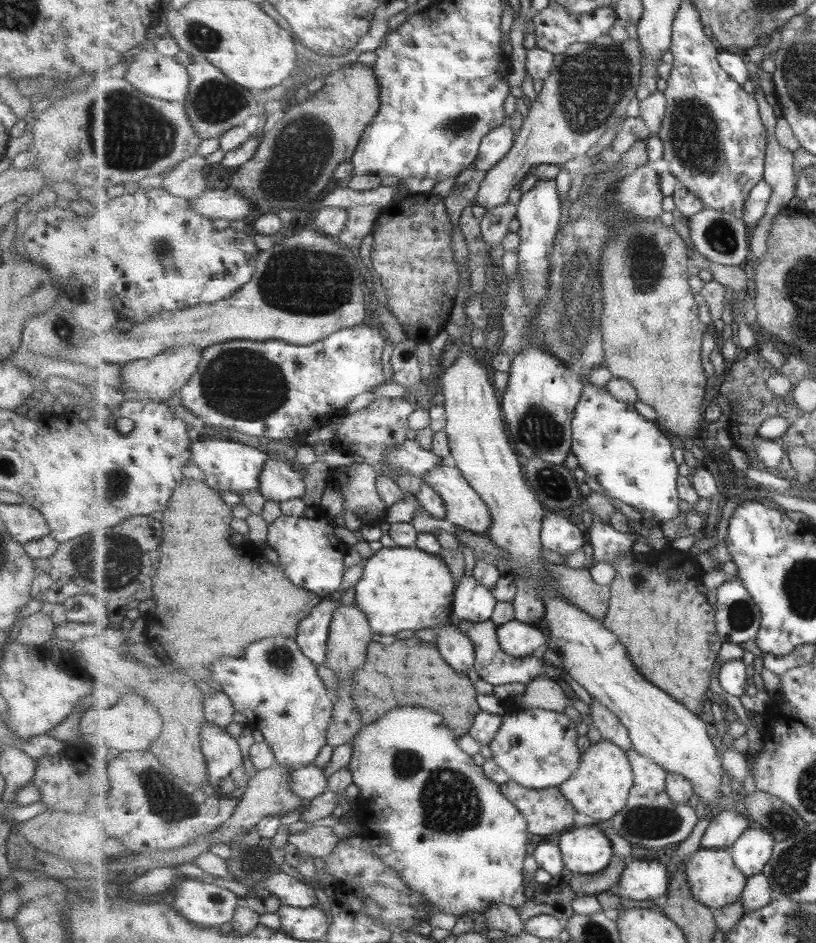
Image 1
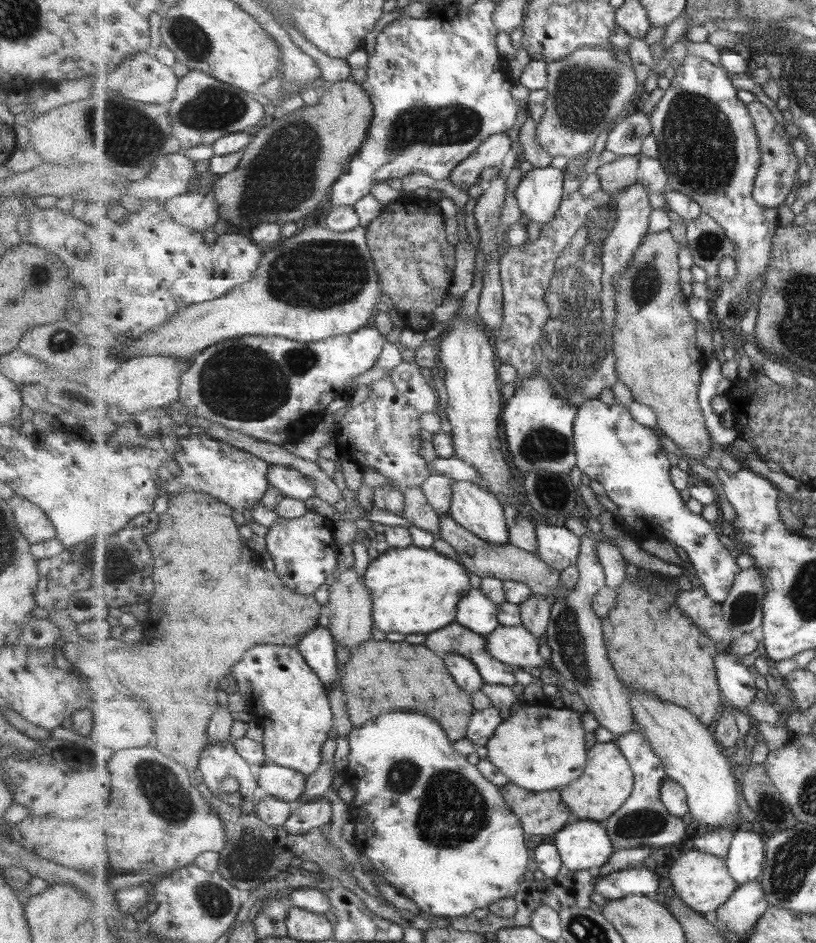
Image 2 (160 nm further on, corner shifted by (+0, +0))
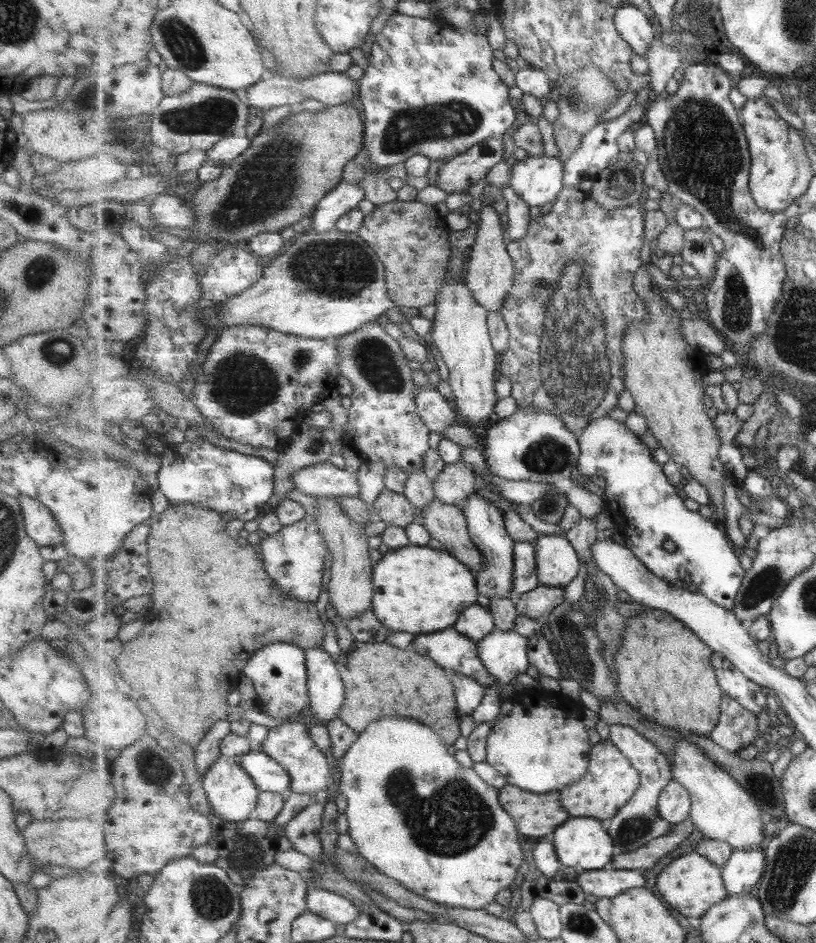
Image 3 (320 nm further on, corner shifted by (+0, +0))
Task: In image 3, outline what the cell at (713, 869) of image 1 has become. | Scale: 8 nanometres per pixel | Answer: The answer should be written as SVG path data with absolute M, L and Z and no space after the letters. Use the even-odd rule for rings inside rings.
M696 850L666 866L656 880L656 888L667 906L694 922L700 920L713 905L728 897L722 869Z

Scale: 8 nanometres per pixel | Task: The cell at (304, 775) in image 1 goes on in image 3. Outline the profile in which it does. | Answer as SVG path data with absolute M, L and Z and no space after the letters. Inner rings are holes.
M255 746L249 752L241 755L238 760L241 768L251 775L260 791L277 794L290 791L292 778L286 767L281 766L260 747Z

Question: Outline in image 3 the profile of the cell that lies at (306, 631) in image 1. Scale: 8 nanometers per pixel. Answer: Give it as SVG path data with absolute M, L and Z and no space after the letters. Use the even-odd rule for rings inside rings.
M322 647L305 651L308 666L308 693L313 719L326 724L340 716L345 702L345 683L337 666Z

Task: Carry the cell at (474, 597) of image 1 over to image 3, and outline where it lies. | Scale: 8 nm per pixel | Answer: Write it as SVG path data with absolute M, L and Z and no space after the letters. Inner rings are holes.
M476 603L463 612L454 628L478 643L496 629L496 624L491 609Z

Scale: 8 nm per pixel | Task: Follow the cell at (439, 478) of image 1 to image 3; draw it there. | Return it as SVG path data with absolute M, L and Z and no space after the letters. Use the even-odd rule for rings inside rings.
M475 492L470 496L468 502L463 506L465 518L470 532L471 539L485 557L484 565L476 576L479 593L491 600L491 598L514 598L513 597L513 573L515 573L515 554L514 548L516 542L508 534L503 519L503 511L491 502L477 495Z

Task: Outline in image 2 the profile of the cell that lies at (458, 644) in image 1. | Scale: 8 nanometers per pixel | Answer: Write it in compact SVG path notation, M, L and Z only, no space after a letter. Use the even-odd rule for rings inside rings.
M459 653L439 654L439 656L447 662L447 668L451 670L453 678L467 694L482 690L484 678L475 663Z

